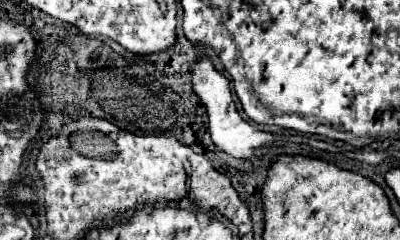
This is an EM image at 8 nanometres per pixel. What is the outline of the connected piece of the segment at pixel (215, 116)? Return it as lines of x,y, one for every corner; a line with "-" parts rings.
201,59
193,65
193,71
191,71
191,77
193,77
193,89
195,93
201,97
203,105
207,107
207,113
209,113
209,133
211,133
211,139
215,143
215,147
227,155
231,155
233,159
241,159
241,161
247,161
251,159
251,155
255,153
255,149
263,147
263,145
269,145
273,143
277,137
273,133
265,133
265,131
259,131
257,127
253,127
251,123
247,123
233,99
231,99
231,89
229,89
229,81
215,71
215,67
211,65
209,59

